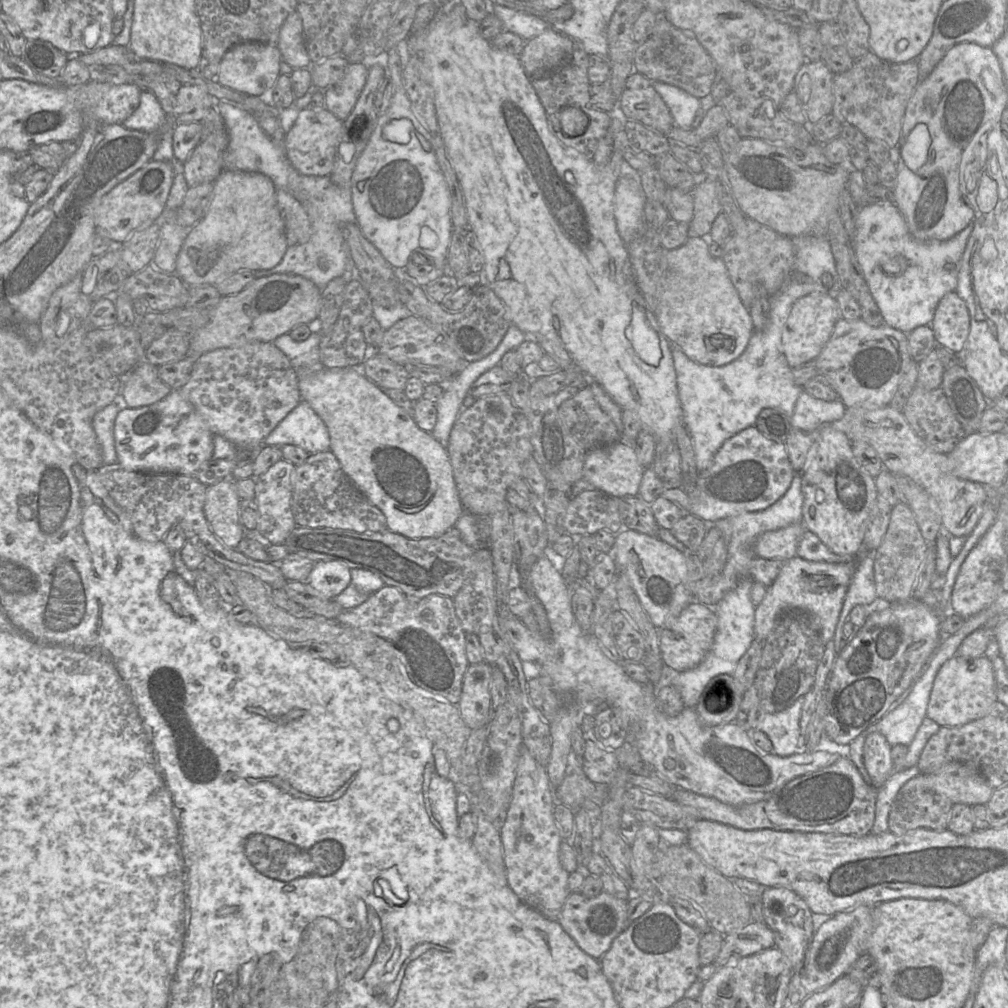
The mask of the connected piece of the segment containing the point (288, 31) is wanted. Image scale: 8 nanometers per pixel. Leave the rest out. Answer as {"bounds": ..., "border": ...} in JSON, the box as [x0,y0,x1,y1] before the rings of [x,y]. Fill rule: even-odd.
{"bounds":[277,10,312,69],"border":[[[297,10],[290,13],[282,24],[277,47],[282,60],[293,69],[311,68],[312,61],[305,45],[303,23]]]}

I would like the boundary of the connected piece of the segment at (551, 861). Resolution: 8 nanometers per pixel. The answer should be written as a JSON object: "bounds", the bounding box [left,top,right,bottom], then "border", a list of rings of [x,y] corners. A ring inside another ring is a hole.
{"bounds":[499,745,570,921],"border":[[[523,745],[510,803],[499,824],[507,881],[523,903],[557,921],[570,894],[567,886],[570,873],[562,867],[559,860],[559,848],[563,839],[554,819],[555,805],[546,767],[539,764]]]}

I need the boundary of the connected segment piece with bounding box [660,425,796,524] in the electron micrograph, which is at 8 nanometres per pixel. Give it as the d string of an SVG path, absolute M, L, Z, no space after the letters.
M755 425L727 439L714 455L711 465L698 472L694 486L680 481L662 482L660 496L678 505L708 524L717 520L764 510L788 490L795 471L790 463L786 445L762 434Z

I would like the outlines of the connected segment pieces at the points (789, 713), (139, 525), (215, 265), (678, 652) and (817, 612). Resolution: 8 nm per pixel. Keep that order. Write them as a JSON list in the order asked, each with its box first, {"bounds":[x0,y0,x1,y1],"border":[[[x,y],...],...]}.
[{"bounds":[753,696,804,757],"border":[[[800,696],[788,708],[777,713],[761,714],[755,721],[753,729],[768,736],[773,745],[772,753],[787,757],[803,749],[800,715],[804,702],[804,696]]]},{"bounds":[96,463,287,589],"border":[[[119,463],[103,465],[96,470],[100,482],[116,505],[128,517],[133,534],[146,541],[162,541],[172,527],[180,527],[188,541],[222,564],[226,570],[238,570],[252,574],[273,589],[283,589],[287,579],[276,563],[254,560],[236,548],[224,545],[216,537],[204,514],[207,488],[194,476],[170,473],[136,472],[125,469]]]},{"bounds":[175,170,288,287],"border":[[[223,170],[214,181],[205,214],[182,244],[175,274],[188,287],[215,285],[239,270],[267,270],[279,264],[288,244],[276,191],[272,180],[264,174]]]},{"bounds":[658,601,718,672],"border":[[[692,601],[674,621],[658,629],[661,656],[666,666],[684,672],[696,667],[704,659],[712,646],[718,624],[714,607]]]},{"bounds":[754,555,856,643],"border":[[[795,555],[783,562],[774,582],[766,588],[762,602],[755,608],[754,639],[765,641],[778,619],[787,611],[800,611],[812,617],[824,643],[833,639],[844,598],[856,569],[856,560],[842,563],[814,562]]]}]

